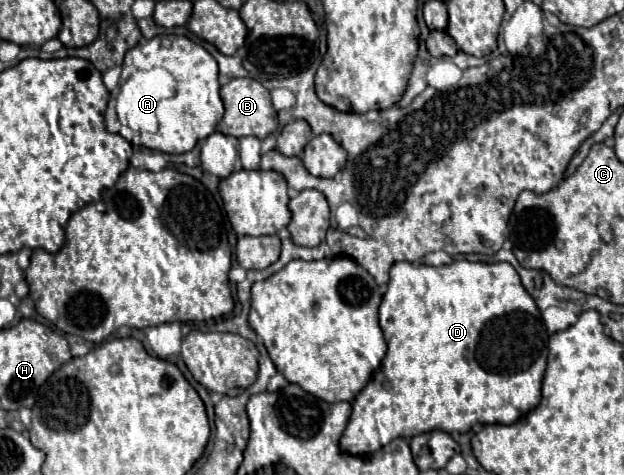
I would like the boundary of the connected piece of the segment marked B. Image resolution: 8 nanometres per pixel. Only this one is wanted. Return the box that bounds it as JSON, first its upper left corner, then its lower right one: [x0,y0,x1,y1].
[217,79,278,139]

